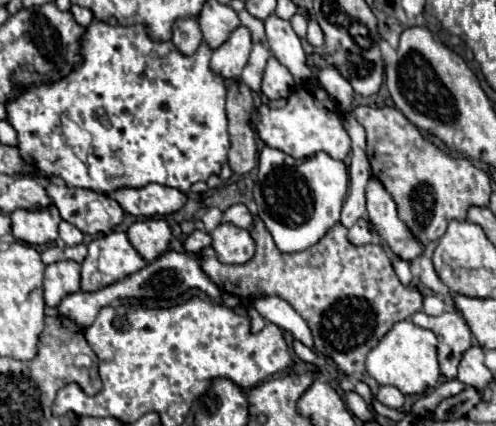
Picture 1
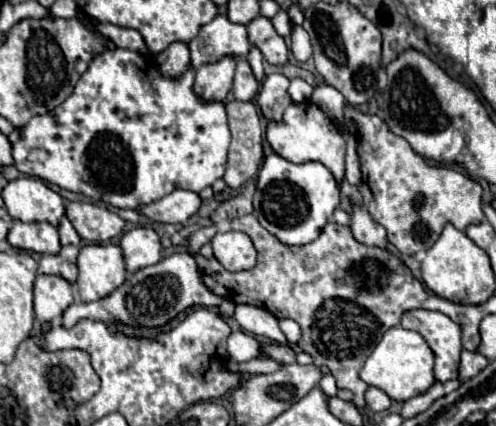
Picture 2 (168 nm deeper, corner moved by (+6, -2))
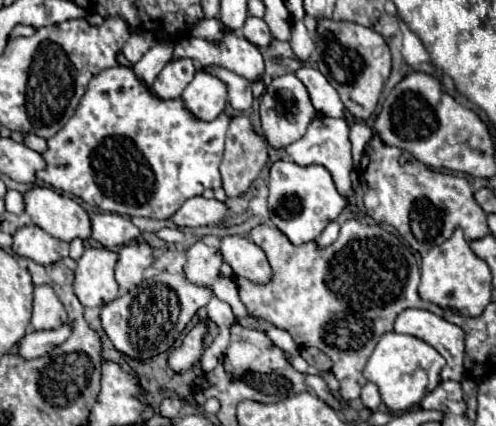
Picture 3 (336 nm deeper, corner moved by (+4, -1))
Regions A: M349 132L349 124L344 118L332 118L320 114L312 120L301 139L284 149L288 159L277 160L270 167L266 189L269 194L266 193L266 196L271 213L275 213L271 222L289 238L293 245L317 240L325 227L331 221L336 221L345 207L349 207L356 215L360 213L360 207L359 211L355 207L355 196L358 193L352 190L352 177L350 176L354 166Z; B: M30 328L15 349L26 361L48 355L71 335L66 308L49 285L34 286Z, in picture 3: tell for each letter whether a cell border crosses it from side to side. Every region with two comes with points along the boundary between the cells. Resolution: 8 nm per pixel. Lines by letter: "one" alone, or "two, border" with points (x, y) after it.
A: two, border (288, 159), (302, 165), (320, 164), (331, 175), (332, 183), (347, 199), (348, 206)
B: two, border (68, 323), (49, 329), (31, 329)

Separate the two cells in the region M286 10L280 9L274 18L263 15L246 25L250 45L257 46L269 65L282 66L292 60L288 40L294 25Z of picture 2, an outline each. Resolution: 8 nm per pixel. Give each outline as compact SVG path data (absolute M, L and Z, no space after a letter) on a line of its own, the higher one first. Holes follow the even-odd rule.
M280 9L274 18L270 18L273 27L275 27L275 30L278 32L278 36L282 36L282 38L286 39L287 41L290 39L292 29L294 28L294 25L289 19L290 18L287 11L283 9Z
M259 15L246 25L250 45L257 46L269 65L282 66L292 60L289 42L278 36L269 18Z

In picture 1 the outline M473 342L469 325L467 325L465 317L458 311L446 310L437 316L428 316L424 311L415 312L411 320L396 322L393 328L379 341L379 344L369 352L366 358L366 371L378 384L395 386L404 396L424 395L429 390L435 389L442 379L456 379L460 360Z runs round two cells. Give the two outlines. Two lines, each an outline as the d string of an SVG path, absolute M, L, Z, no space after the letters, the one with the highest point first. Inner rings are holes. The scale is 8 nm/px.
M446 310L437 316L428 316L424 311L419 311L413 314L411 320L420 328L435 333L441 378L456 379L460 360L474 342L465 317L458 311Z
M410 319L396 322L393 328L379 341L379 344L367 355L366 371L378 384L395 386L404 396L420 396L435 389L436 385L442 380L438 362L438 341L435 333L426 328L420 328L413 324Z

